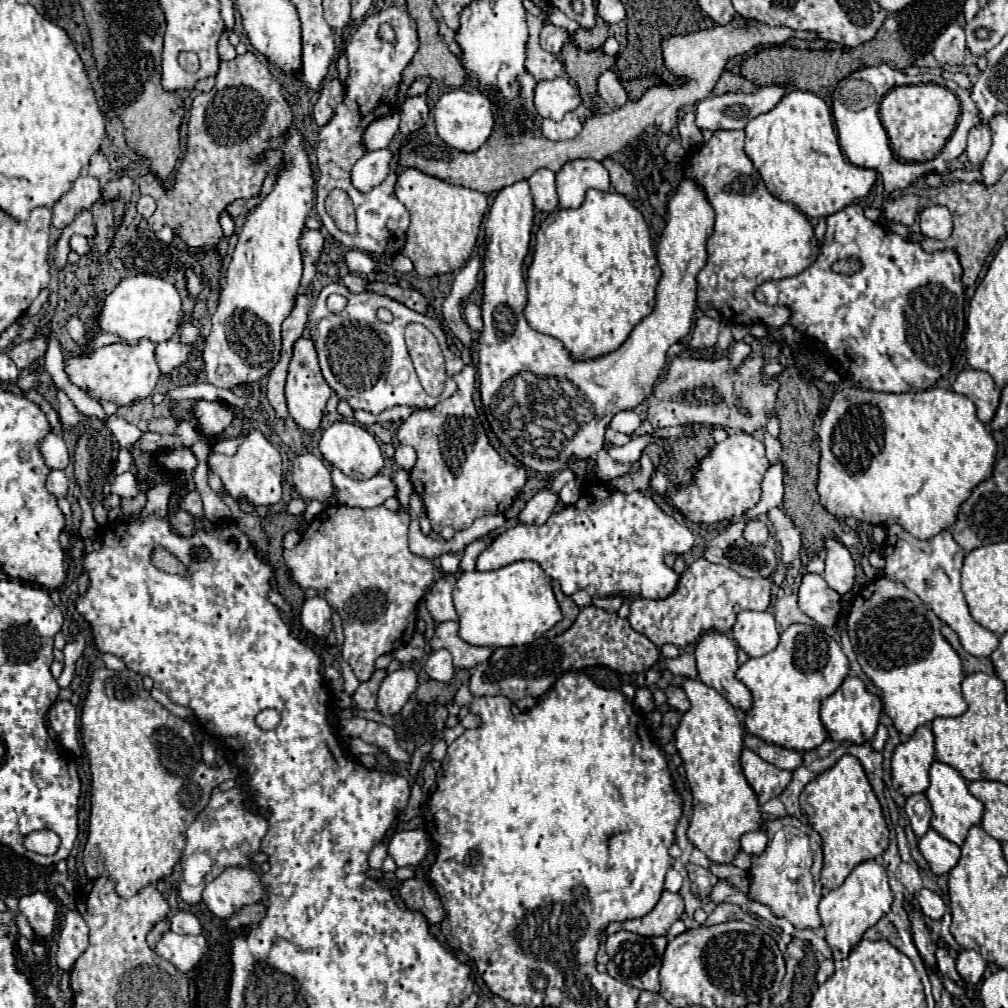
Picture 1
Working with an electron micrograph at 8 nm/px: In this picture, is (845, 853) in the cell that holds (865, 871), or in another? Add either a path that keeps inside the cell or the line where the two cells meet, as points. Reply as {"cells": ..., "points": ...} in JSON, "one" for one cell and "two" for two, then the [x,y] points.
{"cells":"two","points":[[824,890],[833,890],[835,887],[840,887],[848,877],[848,874],[851,874],[851,871],[860,862],[880,859]]}

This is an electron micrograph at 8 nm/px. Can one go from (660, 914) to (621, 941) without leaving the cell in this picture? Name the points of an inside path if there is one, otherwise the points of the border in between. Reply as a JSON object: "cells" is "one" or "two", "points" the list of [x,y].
{"cells":"two","points":[[622,929],[627,930],[628,932],[633,932],[634,934],[639,934],[647,937],[667,935]]}

